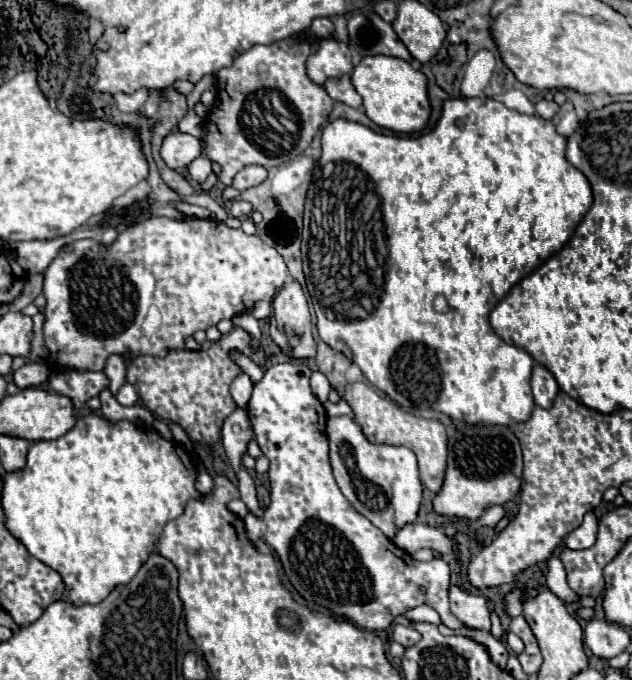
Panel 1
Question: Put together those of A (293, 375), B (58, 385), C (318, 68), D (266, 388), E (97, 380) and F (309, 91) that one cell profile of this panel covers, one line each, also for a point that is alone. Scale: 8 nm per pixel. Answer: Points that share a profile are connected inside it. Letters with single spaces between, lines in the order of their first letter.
A D
B E
C
F

